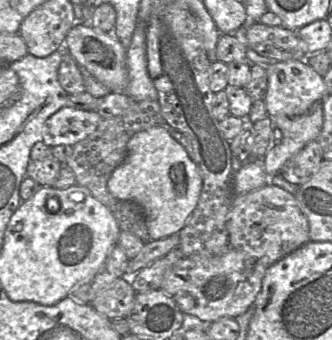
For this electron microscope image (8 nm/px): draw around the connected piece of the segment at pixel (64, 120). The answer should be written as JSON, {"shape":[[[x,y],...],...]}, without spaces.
{"shape":[[[63,107],[45,121],[42,141],[50,147],[73,146],[90,135],[102,119],[96,111]]]}

